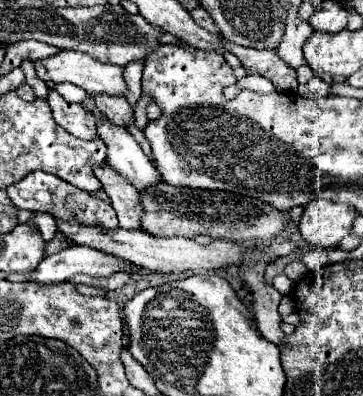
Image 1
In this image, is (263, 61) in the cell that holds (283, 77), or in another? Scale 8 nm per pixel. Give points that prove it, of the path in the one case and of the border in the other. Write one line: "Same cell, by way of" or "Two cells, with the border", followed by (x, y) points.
Same cell, by way of (275, 67)

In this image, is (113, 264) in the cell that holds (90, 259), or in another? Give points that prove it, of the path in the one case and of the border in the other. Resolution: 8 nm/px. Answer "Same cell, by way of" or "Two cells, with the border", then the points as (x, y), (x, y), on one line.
Same cell, by way of (102, 260)

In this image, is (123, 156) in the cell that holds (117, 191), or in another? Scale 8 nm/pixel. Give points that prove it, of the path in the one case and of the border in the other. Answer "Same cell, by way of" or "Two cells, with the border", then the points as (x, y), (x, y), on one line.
Two cells, with the border (107, 159), (117, 170), (117, 173), (125, 176), (140, 193)

